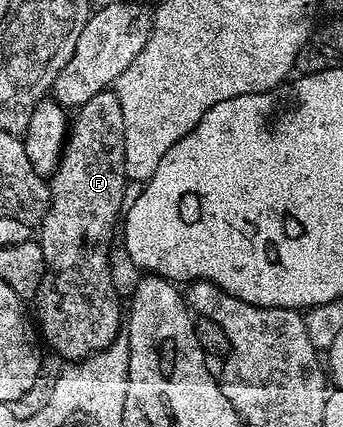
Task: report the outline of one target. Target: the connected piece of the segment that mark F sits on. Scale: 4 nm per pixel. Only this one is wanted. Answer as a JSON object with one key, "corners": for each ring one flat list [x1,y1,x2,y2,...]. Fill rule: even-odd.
{"corners":[[115,91,98,92,89,98,89,102,79,105,70,121,59,164,49,183,51,205,37,228,37,239,43,248,47,269,33,301,33,312,46,347,48,344,57,355,64,356,64,361,78,362,94,352,105,350,121,334,119,300,111,281,111,239,117,236,117,225,125,208,123,191,129,187,129,181,125,174,125,118]]}

